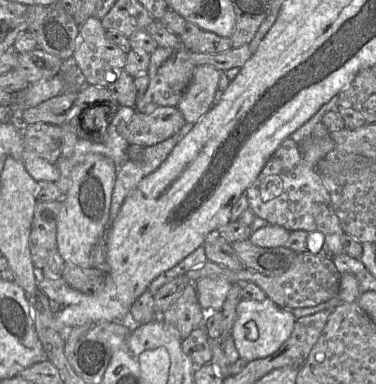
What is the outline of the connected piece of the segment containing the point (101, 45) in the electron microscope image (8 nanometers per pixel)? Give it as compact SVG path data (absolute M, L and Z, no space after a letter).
M88 18L80 25L73 53L73 58L85 76L87 83L104 88L107 88L110 83L114 82L124 70L127 56L127 53L111 42L106 34L107 30L103 27L101 19Z

